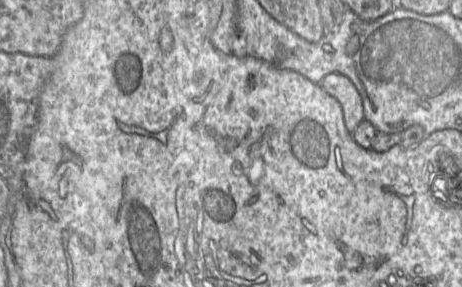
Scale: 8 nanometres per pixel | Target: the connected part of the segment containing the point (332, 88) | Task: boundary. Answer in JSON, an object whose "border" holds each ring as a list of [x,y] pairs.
{"border":[[[331,73],[318,84],[339,102],[345,126],[352,134],[357,126],[364,121],[363,102],[352,81],[342,74]]]}

